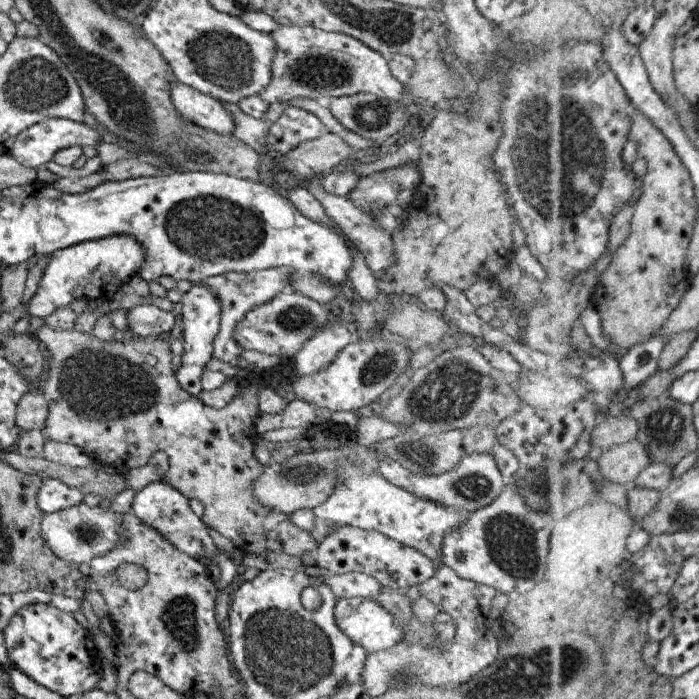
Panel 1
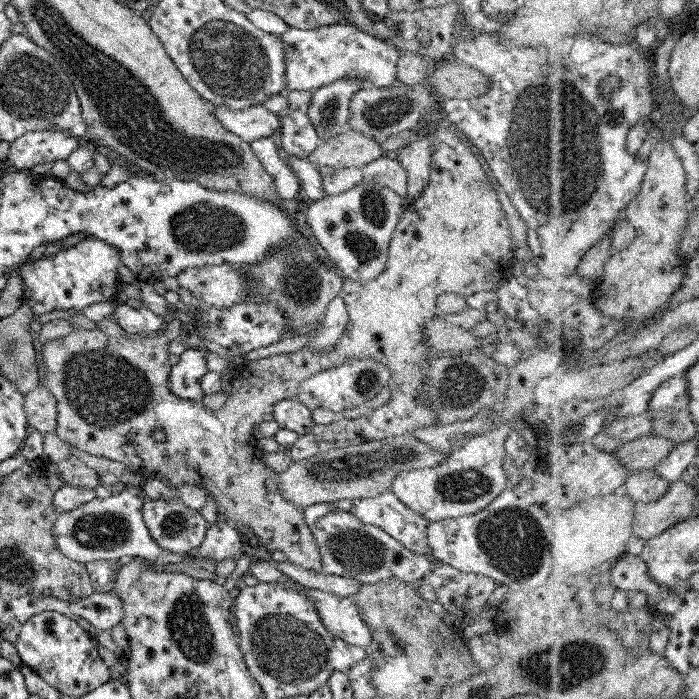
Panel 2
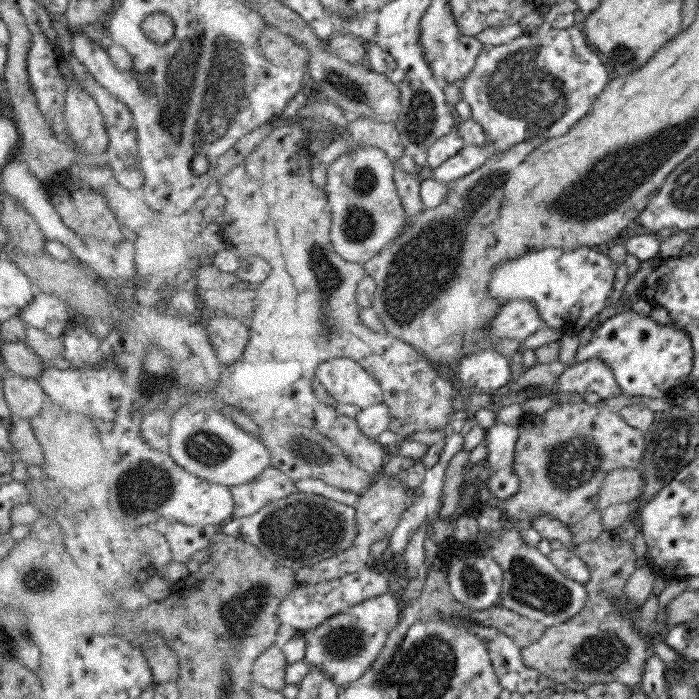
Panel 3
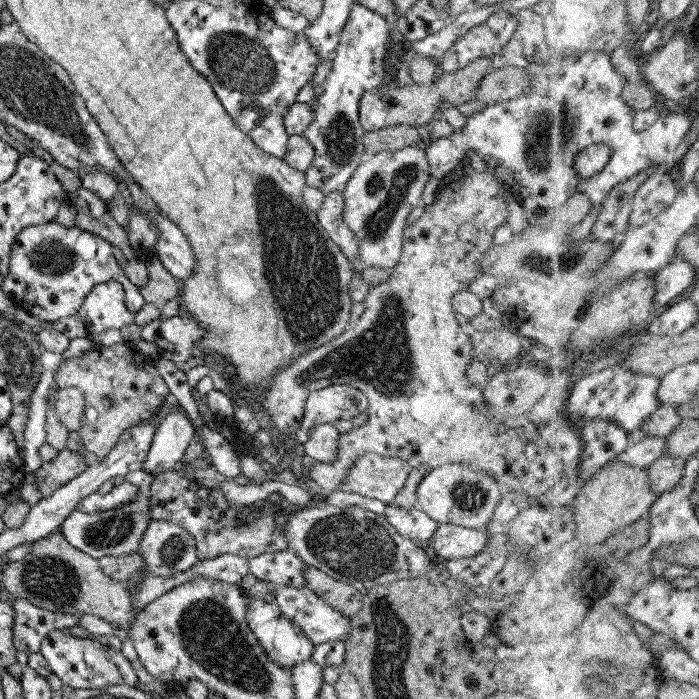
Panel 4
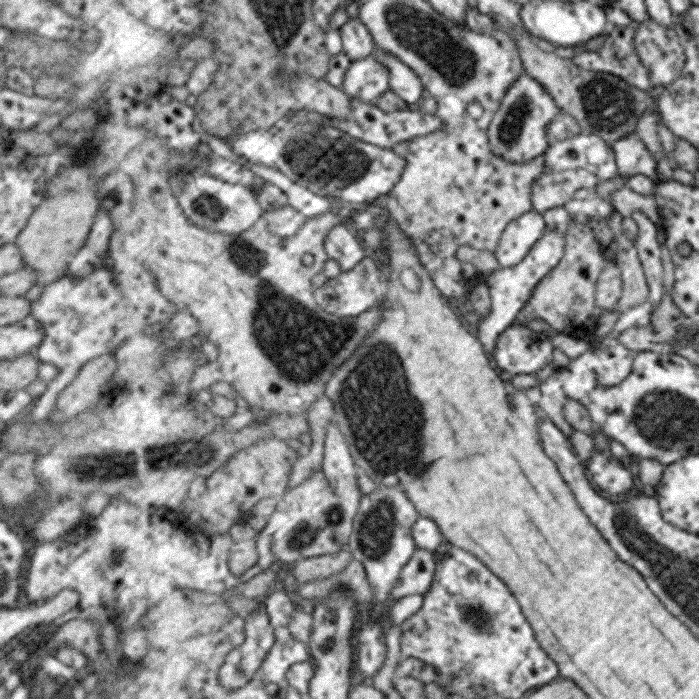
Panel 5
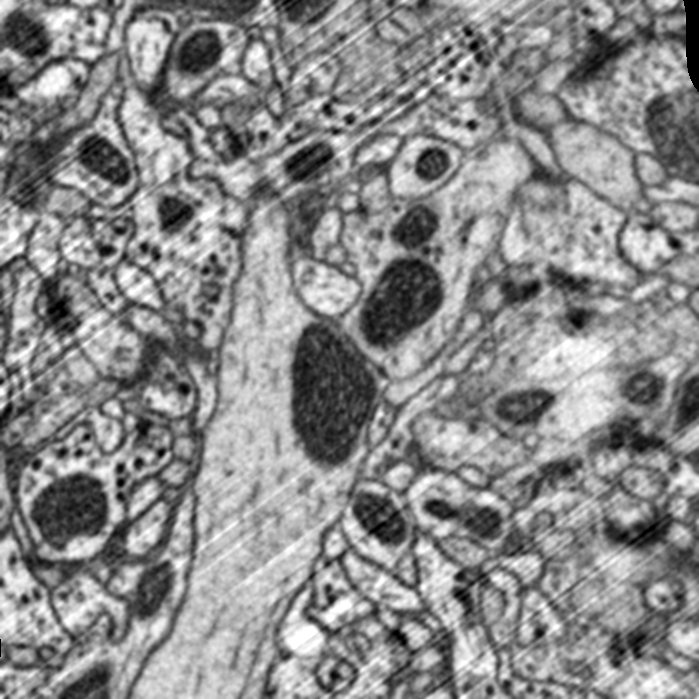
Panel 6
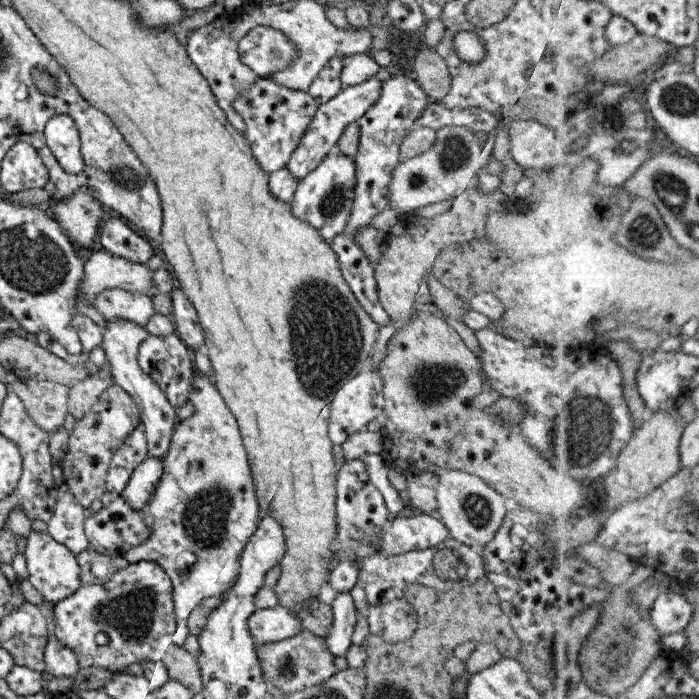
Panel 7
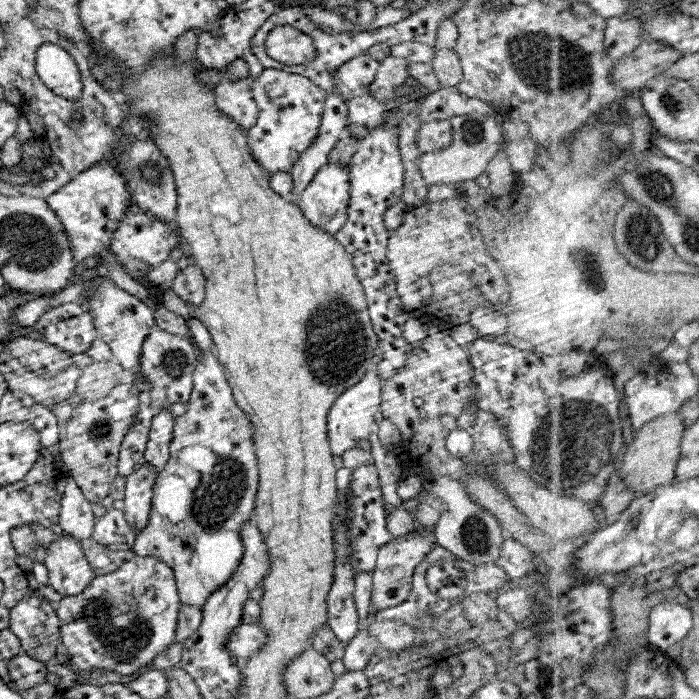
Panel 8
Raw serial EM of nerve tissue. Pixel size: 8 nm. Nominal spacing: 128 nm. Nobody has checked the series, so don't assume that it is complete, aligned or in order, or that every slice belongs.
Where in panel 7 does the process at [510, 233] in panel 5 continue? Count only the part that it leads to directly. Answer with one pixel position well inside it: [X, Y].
[147, 475]

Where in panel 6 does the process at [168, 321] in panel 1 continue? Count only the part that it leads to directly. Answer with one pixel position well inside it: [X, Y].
[108, 435]

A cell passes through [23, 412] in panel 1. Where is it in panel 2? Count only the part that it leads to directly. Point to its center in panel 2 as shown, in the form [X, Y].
[39, 408]

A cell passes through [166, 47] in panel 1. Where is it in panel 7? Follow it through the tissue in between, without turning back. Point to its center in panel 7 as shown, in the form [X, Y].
[213, 49]

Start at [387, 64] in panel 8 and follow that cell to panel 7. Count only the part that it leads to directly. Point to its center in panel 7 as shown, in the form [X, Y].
[329, 122]

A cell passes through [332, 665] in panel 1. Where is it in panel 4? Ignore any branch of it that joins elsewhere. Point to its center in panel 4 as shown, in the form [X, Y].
[284, 643]

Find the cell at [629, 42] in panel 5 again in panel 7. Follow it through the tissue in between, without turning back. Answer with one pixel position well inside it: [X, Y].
[59, 662]

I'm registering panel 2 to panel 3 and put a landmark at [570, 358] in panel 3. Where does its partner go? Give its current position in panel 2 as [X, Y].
[132, 296]

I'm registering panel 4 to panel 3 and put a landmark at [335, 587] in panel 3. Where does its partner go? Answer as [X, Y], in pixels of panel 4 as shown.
[309, 596]

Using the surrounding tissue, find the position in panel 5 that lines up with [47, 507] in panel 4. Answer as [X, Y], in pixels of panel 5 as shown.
[631, 177]

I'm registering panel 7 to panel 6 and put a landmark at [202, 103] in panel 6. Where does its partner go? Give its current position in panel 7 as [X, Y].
[267, 612]

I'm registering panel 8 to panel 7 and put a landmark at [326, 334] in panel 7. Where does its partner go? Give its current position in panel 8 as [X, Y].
[332, 324]

